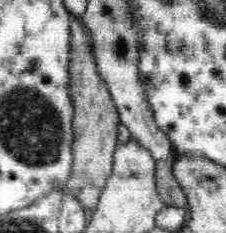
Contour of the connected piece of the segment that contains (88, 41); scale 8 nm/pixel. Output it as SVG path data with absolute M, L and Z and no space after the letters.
M80 17L71 20L71 79L72 105L75 113L72 118L74 143L72 143L72 175L67 179L69 191L84 209L94 209L98 203L108 176L112 175L113 153L118 148L118 109L114 107L107 85L96 70L95 47L92 46L92 33L84 26Z

